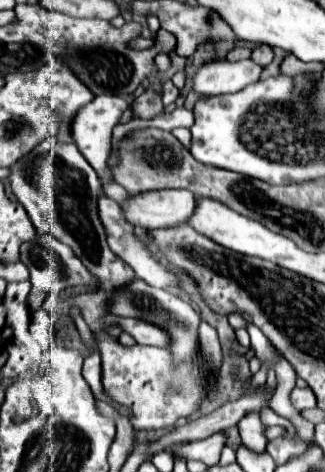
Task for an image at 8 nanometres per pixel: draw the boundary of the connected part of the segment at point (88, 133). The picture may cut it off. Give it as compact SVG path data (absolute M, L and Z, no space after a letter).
M96 97L92 101L92 105L84 105L84 109L80 109L80 113L76 115L76 125L72 125L72 137L76 137L76 145L80 149L80 153L88 159L88 163L96 169L100 181L102 181L102 189L104 195L114 199L116 203L124 205L128 201L128 191L124 187L120 187L118 183L112 183L112 175L108 171L106 159L110 155L110 137L112 137L112 129L114 125L120 121L122 113L128 109L128 103L122 97Z

